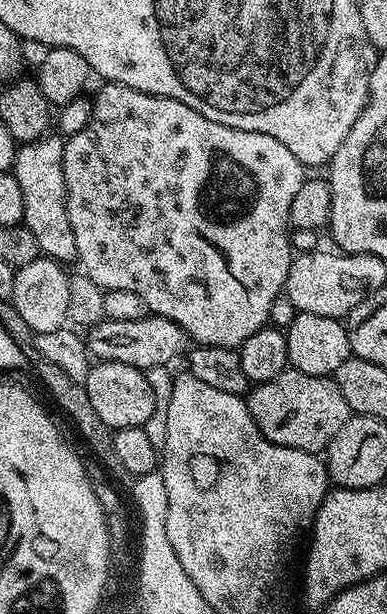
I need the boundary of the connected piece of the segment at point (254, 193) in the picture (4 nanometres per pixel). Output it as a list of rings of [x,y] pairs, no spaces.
[[[115,83],[101,86],[92,97],[90,123],[64,142],[66,215],[70,215],[70,228],[74,230],[74,243],[78,246],[76,261],[79,268],[105,291],[134,291],[134,295],[146,303],[149,314],[178,323],[178,327],[182,327],[185,335],[196,345],[236,349],[250,339],[254,331],[269,324],[274,301],[283,294],[294,256],[290,236],[290,203],[294,203],[294,194],[306,180],[305,165],[285,145],[278,143],[278,139],[258,131],[242,131],[214,123],[214,119],[198,115],[194,107],[186,107],[186,103],[178,103],[178,99],[150,95]]]

